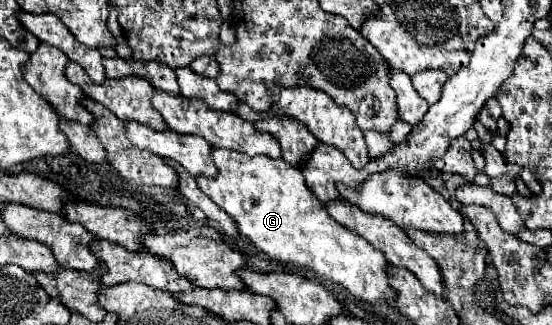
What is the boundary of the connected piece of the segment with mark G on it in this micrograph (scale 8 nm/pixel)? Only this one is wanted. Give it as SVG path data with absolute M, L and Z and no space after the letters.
M213 149L213 161L217 163L219 175L217 179L197 179L199 189L223 211L227 211L233 221L237 223L239 231L263 253L271 259L283 263L297 263L301 267L311 267L321 277L331 279L333 283L343 285L353 297L369 303L393 303L399 299L399 293L389 285L389 261L381 251L373 245L365 243L357 233L341 227L333 217L329 217L327 209L319 203L319 199L309 191L303 173L297 167L291 167L283 159L269 159L269 157L245 157L237 151Z

